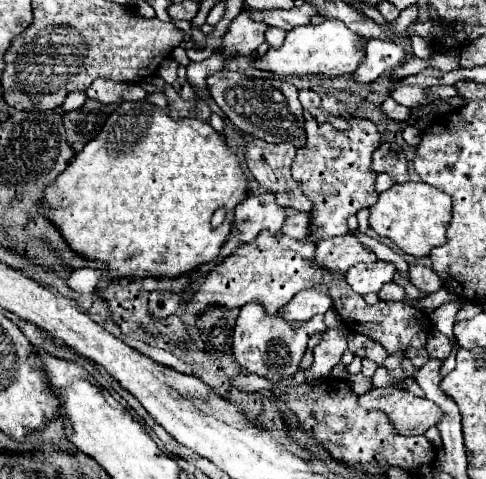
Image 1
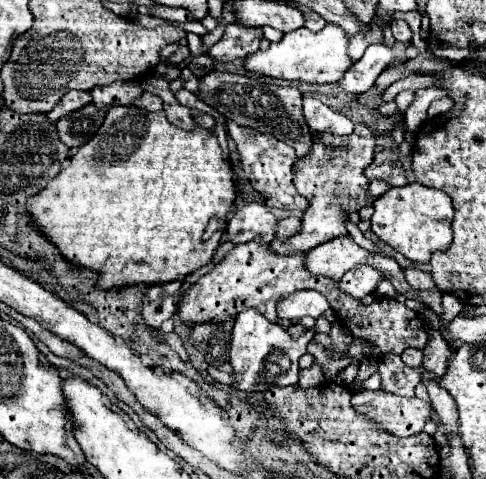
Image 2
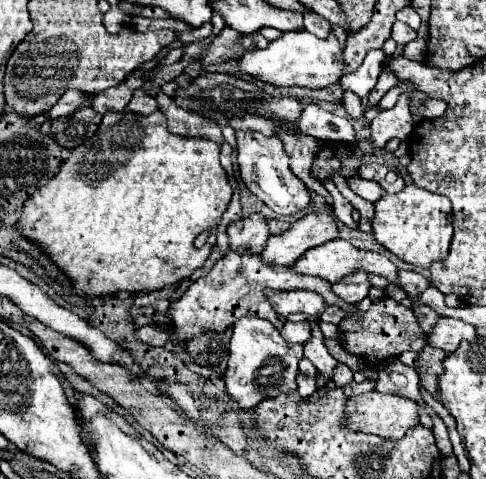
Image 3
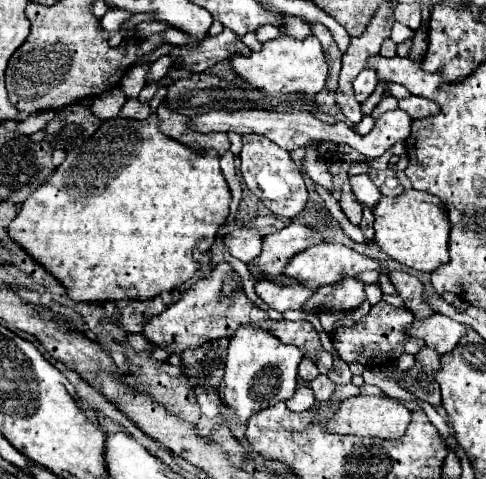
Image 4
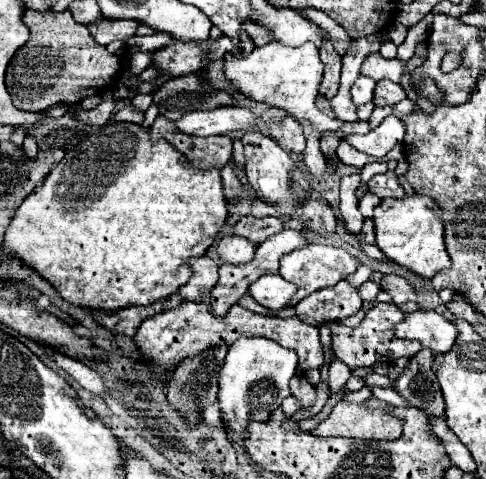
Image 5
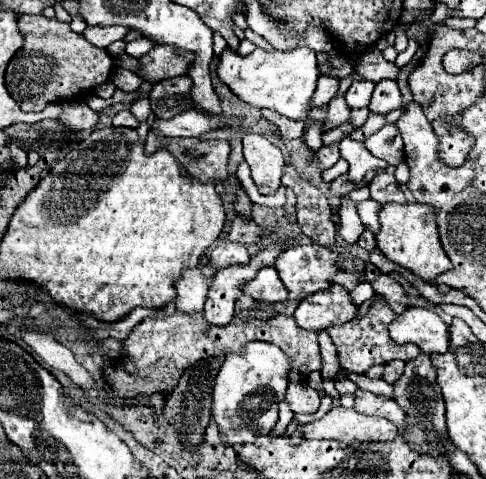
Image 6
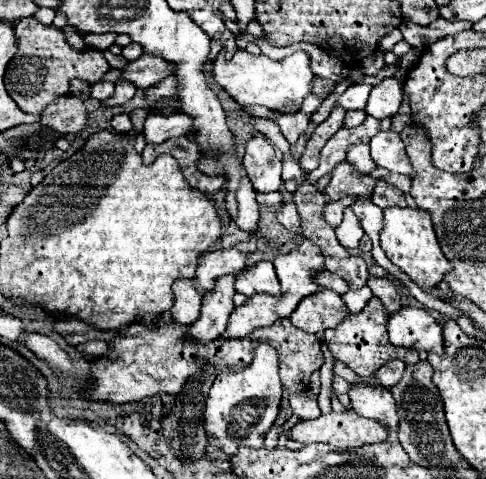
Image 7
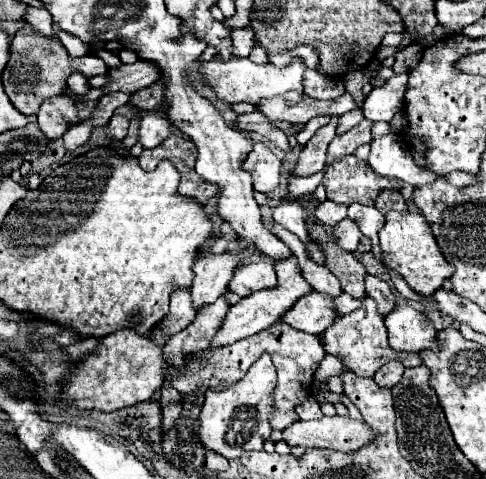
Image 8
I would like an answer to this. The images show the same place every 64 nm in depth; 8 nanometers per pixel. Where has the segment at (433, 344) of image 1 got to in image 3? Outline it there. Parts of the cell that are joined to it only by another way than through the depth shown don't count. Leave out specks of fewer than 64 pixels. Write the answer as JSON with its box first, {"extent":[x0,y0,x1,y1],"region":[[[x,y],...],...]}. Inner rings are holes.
{"extent":[414,346,444,396],"region":[[[426,346],[420,356],[418,356],[418,366],[414,368],[420,376],[420,388],[426,388],[432,396],[436,396],[438,392],[438,376],[444,372],[442,368],[442,360],[444,360],[444,352]]]}

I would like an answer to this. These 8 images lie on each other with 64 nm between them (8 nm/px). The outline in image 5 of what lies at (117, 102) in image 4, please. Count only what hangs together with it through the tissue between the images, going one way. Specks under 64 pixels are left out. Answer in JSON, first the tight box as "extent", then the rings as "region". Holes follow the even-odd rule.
{"extent":[80,98,116,126],"region":[[[102,98],[98,108],[80,112],[80,120],[84,120],[84,124],[88,124],[88,126],[104,126],[108,122],[114,106],[116,106],[114,98]]]}

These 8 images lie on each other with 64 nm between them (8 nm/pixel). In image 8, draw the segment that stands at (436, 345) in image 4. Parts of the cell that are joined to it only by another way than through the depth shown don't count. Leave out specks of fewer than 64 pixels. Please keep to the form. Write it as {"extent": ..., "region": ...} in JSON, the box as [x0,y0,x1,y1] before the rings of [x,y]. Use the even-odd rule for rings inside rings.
{"extent":[384,304,436,352],"region":[[[398,304],[388,316],[384,316],[388,328],[388,344],[398,352],[420,352],[424,348],[436,350],[436,330],[426,314],[414,310],[408,304]]]}

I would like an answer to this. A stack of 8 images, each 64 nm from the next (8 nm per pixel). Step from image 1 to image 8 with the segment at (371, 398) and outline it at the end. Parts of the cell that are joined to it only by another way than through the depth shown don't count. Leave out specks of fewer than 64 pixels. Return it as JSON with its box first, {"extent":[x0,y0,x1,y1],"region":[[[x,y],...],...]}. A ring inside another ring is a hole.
{"extent":[282,416,374,452],"region":[[[324,416],[312,422],[294,422],[282,432],[282,440],[288,446],[302,448],[330,448],[340,452],[356,452],[374,438],[366,422],[352,420],[348,416]]]}

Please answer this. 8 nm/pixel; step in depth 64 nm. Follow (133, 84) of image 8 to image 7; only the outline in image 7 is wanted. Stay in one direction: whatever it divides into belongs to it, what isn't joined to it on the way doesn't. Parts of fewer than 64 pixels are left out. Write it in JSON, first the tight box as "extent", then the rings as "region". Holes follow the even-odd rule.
{"extent":[122,54,174,88],"region":[[[142,54],[138,60],[130,62],[122,70],[122,78],[132,82],[136,88],[154,86],[172,74],[174,74],[174,66],[162,60],[160,56],[152,56],[152,54]]]}

